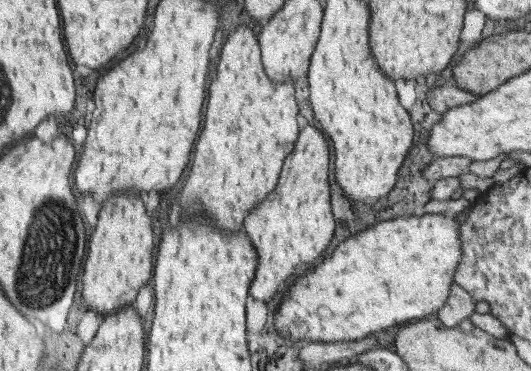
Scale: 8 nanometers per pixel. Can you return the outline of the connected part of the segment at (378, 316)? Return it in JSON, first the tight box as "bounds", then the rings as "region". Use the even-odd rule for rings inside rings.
{"bounds":[275,214,462,342],"region":[[[425,214],[422,217],[408,215],[407,217],[399,217],[390,220],[378,221],[370,228],[355,233],[346,238],[336,246],[331,257],[324,259],[314,271],[307,271],[306,275],[299,275],[296,283],[290,287],[288,296],[285,296],[276,312],[275,324],[286,339],[294,339],[294,341],[310,342],[349,342],[368,338],[368,335],[375,335],[381,329],[392,327],[393,325],[404,325],[408,322],[420,320],[427,317],[435,317],[439,309],[444,307],[451,287],[454,284],[454,274],[457,273],[458,262],[462,259],[461,250],[461,223],[454,216]]]}

